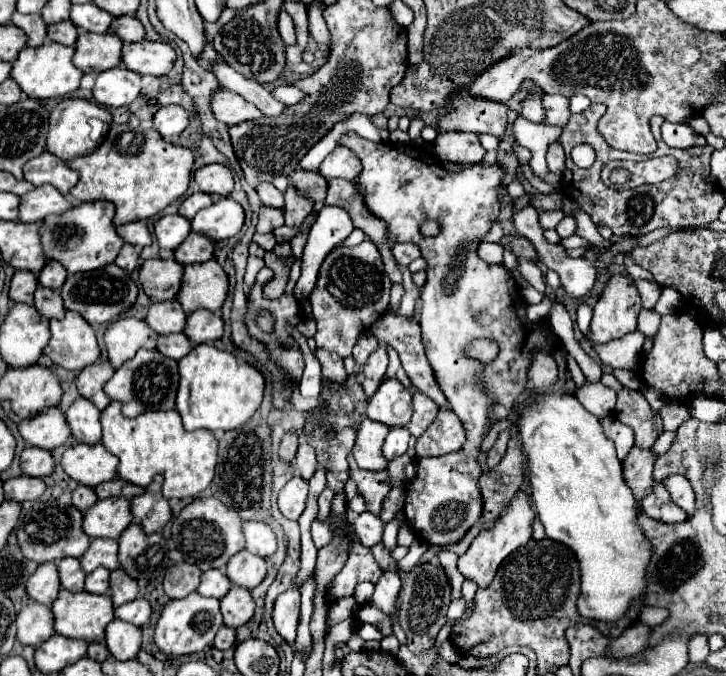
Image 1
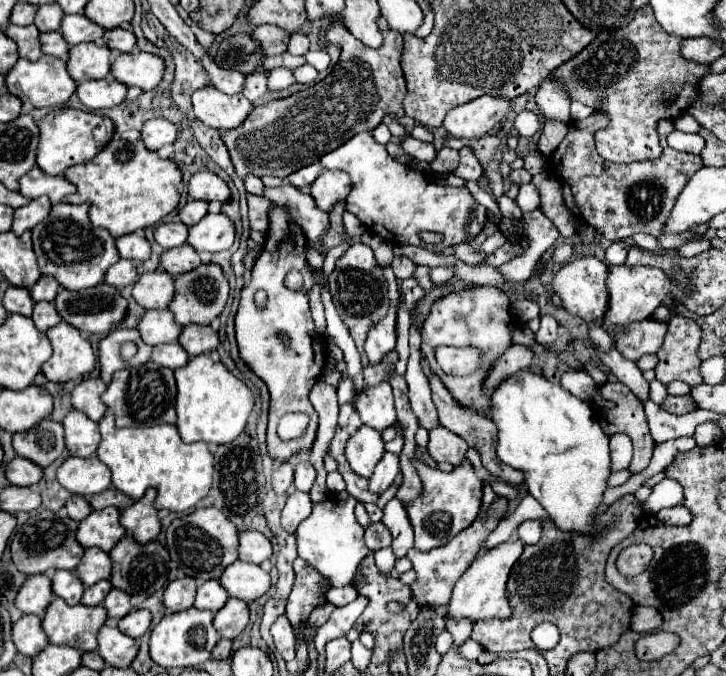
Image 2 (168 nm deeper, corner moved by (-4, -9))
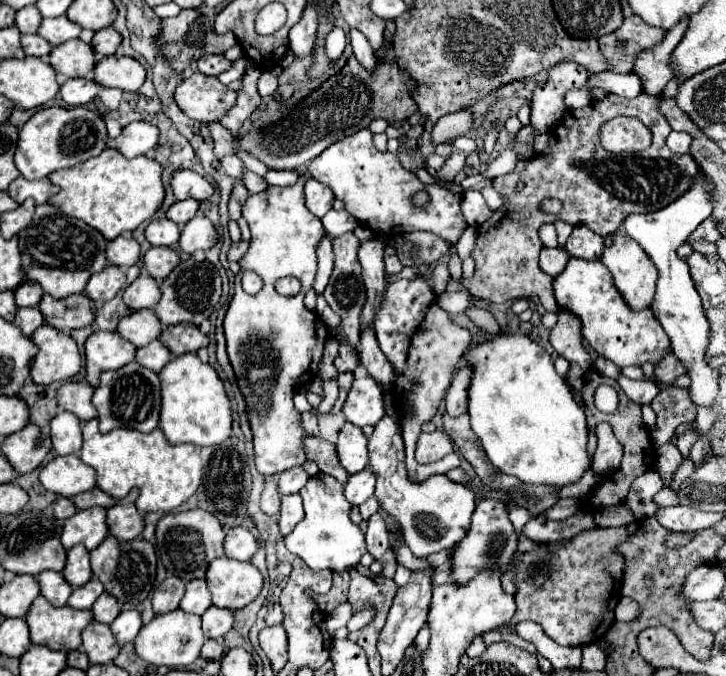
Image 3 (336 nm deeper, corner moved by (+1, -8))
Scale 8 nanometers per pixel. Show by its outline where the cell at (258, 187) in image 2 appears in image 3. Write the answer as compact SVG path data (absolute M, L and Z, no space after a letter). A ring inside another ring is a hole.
M227 154L223 160L221 160L221 166L225 168L225 172L233 178L241 178L241 172L243 172L243 162L235 156L235 154Z

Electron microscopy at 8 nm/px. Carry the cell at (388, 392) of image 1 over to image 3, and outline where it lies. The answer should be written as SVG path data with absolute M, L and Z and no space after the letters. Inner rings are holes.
M371 376L355 378L349 390L349 396L343 404L343 414L347 422L359 428L367 424L375 426L385 416L381 386Z

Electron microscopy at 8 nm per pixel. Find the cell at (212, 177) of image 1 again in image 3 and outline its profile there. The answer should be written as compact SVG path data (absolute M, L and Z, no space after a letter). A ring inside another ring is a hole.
M177 170L177 174L173 174L171 178L171 188L177 200L193 198L201 202L211 198L211 194L215 192L213 186L193 170Z

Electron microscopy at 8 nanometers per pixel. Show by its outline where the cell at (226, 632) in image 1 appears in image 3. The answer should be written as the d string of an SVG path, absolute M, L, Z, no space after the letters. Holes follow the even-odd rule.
M205 640L203 650L201 650L201 658L221 660L223 658L223 644L219 640Z

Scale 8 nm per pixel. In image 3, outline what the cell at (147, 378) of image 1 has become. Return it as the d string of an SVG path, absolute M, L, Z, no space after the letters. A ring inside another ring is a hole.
M129 362L119 370L103 372L101 382L93 394L93 406L99 412L97 418L101 432L111 432L113 428L133 428L139 432L151 432L159 424L161 410L159 376L137 362Z

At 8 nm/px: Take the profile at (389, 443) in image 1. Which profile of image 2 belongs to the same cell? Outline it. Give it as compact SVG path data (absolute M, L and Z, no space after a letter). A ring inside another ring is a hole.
M384 453L380 463L374 469L374 475L370 477L370 491L382 493L392 485L396 475L400 473L400 459L396 453Z

